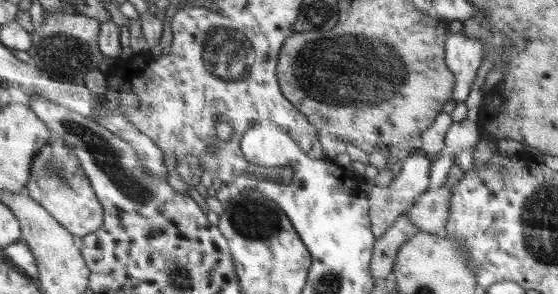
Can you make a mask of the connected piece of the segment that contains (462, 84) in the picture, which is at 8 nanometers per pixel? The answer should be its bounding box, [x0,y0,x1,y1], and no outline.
[446,32,486,103]

